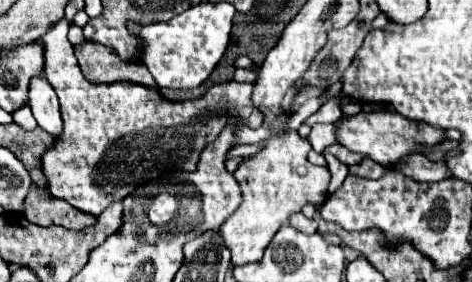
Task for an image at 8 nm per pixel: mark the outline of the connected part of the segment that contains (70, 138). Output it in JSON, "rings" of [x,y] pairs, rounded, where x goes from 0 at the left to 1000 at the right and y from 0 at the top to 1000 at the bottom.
{"rings":[[[131,64],[119,92],[110,92],[85,149],[93,156],[93,270],[114,305],[127,376],[131,376],[131,426],[136,426],[136,468],[131,489],[119,496],[114,525],[93,546],[93,617],[106,638],[106,688],[140,709],[161,745],[174,745],[195,766],[212,766],[237,716],[267,702],[288,674],[288,660],[301,660],[305,645],[322,645],[335,624],[356,617],[356,603],[390,603],[407,610],[415,603],[415,574],[424,567],[424,539],[441,504],[458,496],[458,475],[483,447],[487,418],[500,418],[496,468],[513,447],[525,454],[551,454],[559,411],[555,397],[534,369],[534,298],[462,298],[449,305],[428,348],[398,355],[398,362],[360,362],[339,340],[335,319],[305,312],[297,298],[280,291],[242,291],[242,298],[191,298],[178,262],[165,241],[157,170],[144,149],[144,71]]]}

